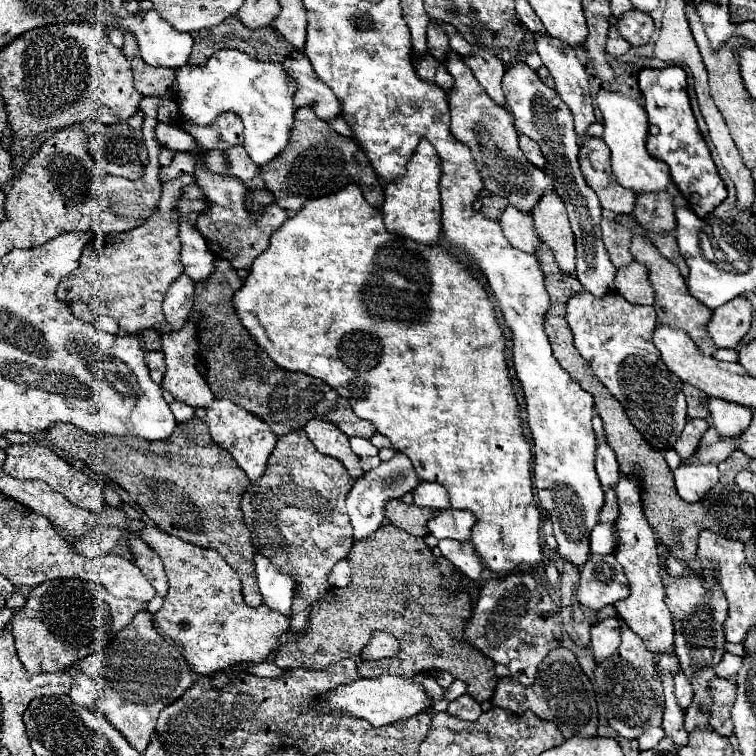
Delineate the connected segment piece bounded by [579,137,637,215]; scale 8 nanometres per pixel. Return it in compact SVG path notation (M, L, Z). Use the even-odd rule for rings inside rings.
M587 137L579 151L579 163L581 171L587 179L587 185L597 193L601 207L609 209L613 213L631 215L635 207L635 193L629 189L623 189L613 173L611 173L611 161L609 161L609 149L601 139Z

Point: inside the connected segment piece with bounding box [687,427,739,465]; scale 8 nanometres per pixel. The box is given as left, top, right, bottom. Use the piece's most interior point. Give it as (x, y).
(714, 449)

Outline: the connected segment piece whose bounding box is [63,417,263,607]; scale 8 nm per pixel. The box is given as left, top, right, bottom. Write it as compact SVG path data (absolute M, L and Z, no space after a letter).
M193 417L185 423L177 423L175 431L165 441L93 435L71 423L63 423L63 451L81 459L91 471L123 487L133 503L137 503L165 533L221 553L227 565L241 577L245 603L251 607L263 605L255 581L253 543L239 507L251 483L231 453L211 441L205 421Z

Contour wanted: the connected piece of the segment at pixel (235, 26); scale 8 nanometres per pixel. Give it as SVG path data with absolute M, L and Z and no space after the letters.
M227 17L221 25L213 27L213 29L203 29L199 33L193 33L193 41L195 41L195 45L193 45L193 53L189 57L189 65L203 65L215 51L221 51L221 49L239 49L259 61L283 61L295 53L295 47L277 29L263 27L263 29L251 31L239 21L239 17Z

